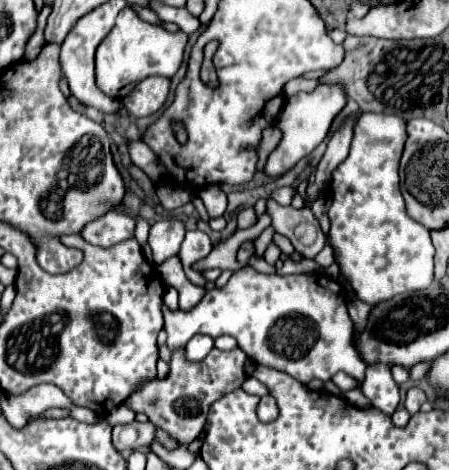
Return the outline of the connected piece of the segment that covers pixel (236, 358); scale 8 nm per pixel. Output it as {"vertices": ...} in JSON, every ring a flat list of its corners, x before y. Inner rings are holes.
{"vertices":[[179,348,179,350,171,352,169,376,161,382,155,382,155,404,153,404,153,394,149,390,139,390,133,396,129,396,125,406,129,406,133,412,147,414,153,424,161,426,163,430,167,430,169,434,179,438,181,444,187,446,195,438,199,438,199,434,203,432,211,404,243,384,245,362,247,362,247,356,243,354,241,348,233,348,229,352,213,348,199,362,187,360,185,348]]}

